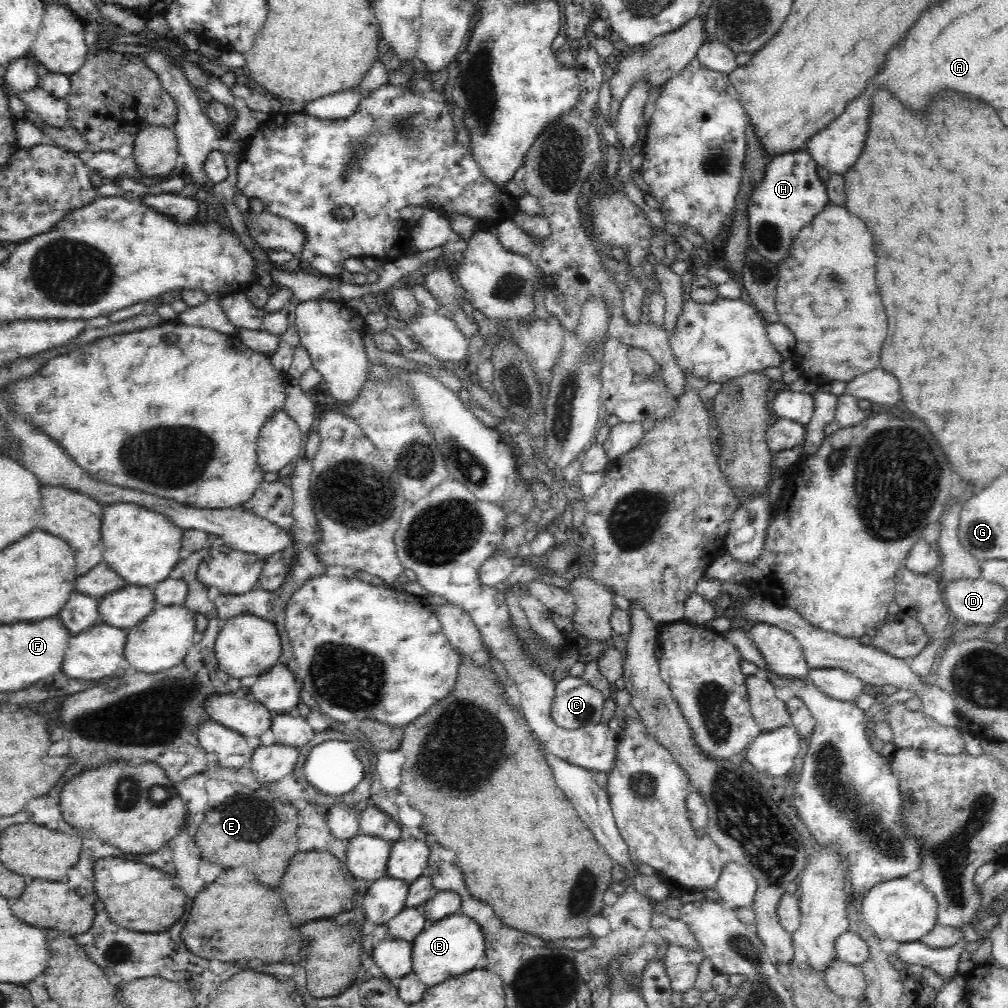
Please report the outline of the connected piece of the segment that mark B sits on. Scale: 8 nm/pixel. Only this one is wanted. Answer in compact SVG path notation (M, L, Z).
M451 914L427 923L412 944L412 971L428 987L470 972L479 958L485 956L485 941L475 920L466 915Z

